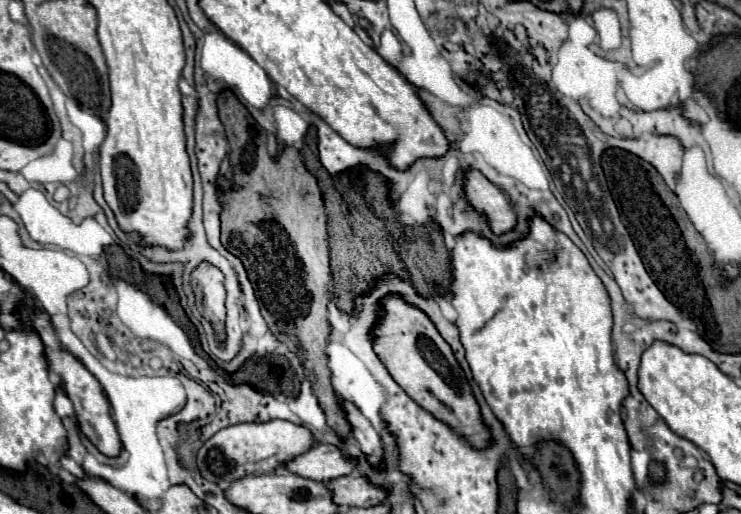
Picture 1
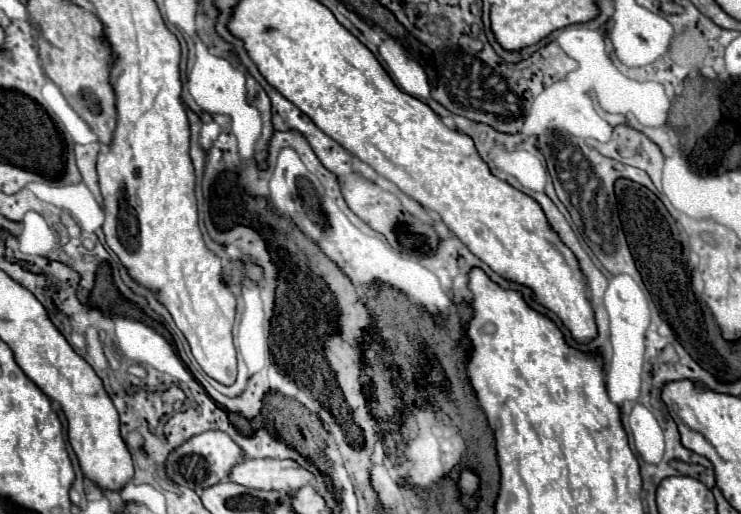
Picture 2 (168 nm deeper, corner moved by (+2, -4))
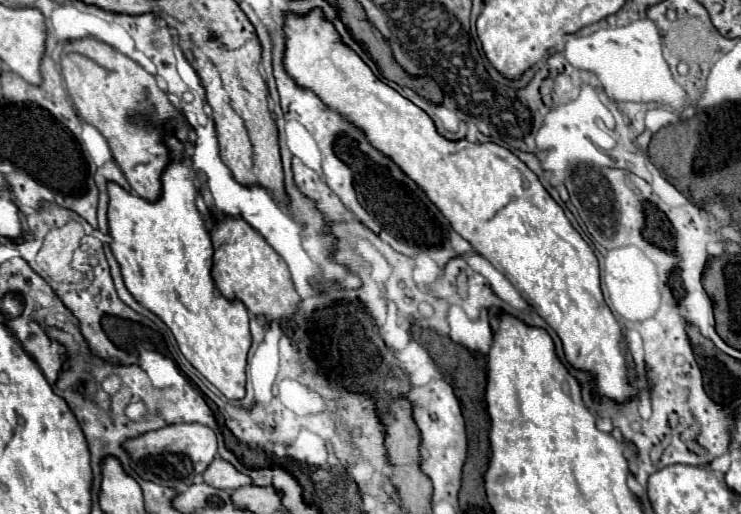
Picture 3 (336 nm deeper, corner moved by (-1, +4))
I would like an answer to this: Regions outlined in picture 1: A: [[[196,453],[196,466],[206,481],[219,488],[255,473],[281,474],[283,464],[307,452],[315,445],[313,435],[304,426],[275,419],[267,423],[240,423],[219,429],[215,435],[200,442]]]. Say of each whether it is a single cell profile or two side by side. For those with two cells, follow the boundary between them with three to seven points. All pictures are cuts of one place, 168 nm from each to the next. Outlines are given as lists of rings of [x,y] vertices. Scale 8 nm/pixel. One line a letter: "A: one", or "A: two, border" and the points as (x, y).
A: one

